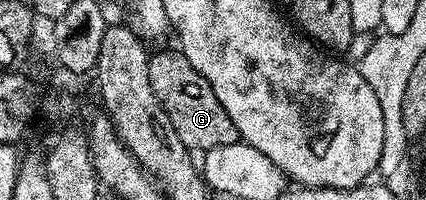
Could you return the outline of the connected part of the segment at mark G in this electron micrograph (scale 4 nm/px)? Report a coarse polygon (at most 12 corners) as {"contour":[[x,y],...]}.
{"contour":[[182,50],[151,55],[149,85],[193,153],[240,142]]}

